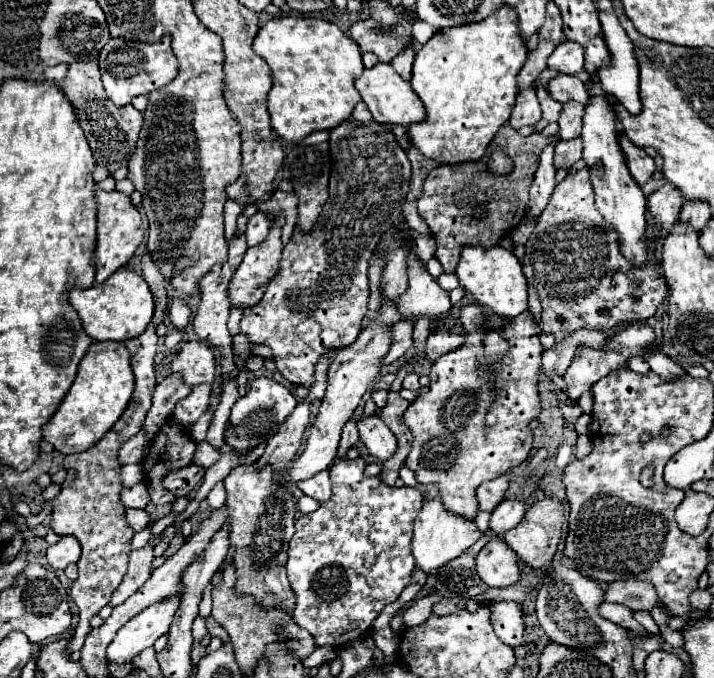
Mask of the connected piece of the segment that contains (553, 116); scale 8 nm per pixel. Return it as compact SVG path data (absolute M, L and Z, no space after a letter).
M538 88L538 100L542 106L542 118L538 124L534 125L535 132L541 132L549 123L556 122L562 112L562 104L552 100L544 88Z

